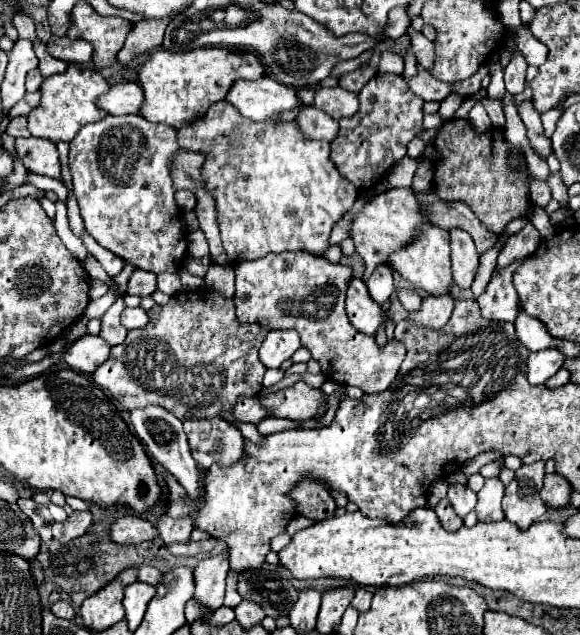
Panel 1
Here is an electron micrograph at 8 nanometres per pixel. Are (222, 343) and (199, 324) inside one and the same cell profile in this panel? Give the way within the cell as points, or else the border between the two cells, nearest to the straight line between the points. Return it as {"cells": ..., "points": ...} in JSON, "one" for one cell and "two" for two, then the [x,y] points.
{"cells":"one","points":[[210,323]]}

